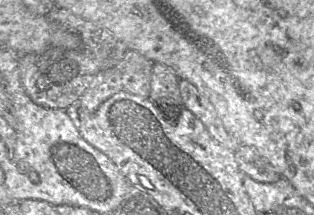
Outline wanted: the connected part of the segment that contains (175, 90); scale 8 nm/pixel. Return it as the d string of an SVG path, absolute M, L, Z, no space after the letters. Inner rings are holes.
M160 63L153 65L149 98L171 121L176 121L182 107L179 82L180 79L168 66Z

